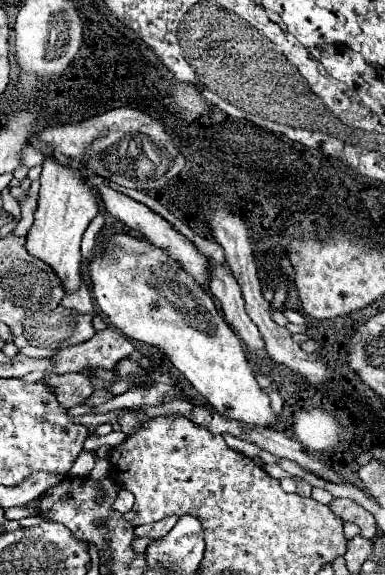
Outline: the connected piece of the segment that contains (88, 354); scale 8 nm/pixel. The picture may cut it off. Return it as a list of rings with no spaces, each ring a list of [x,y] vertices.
[[[107,327],[105,331],[97,333],[85,345],[75,345],[73,349],[61,349],[57,351],[51,361],[53,361],[53,371],[51,373],[93,373],[95,369],[113,369],[115,363],[123,357],[129,357],[135,351],[133,343],[119,333],[113,327]]]

